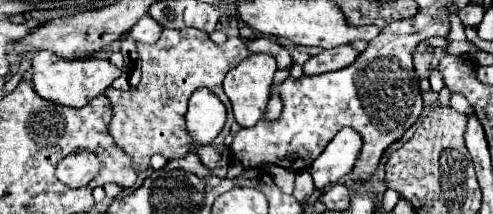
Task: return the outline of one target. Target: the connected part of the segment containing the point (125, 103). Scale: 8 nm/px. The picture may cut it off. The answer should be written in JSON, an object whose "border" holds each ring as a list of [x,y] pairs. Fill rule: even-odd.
{"border":[[[165,29],[157,43],[137,43],[137,51],[141,57],[141,83],[127,93],[113,87],[105,91],[113,105],[113,121],[109,131],[115,143],[133,159],[137,171],[145,171],[149,165],[149,157],[155,153],[163,155],[165,159],[181,159],[187,153],[195,153],[213,175],[225,177],[227,169],[233,163],[231,151],[225,145],[225,137],[229,135],[231,123],[235,119],[231,103],[223,93],[223,77],[229,69],[233,69],[249,55],[245,41],[239,37],[229,37],[223,45],[217,45],[209,39],[209,35],[203,35],[203,31]],[[197,87],[211,89],[227,107],[227,123],[209,145],[193,145],[185,125],[187,101]]]}

